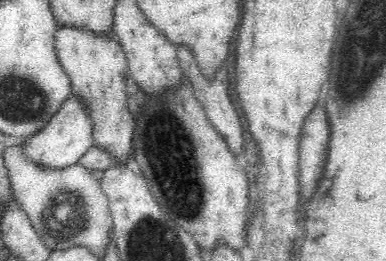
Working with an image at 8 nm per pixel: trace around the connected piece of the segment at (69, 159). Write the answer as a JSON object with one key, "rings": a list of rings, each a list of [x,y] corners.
{"rings":[[[71,95],[59,111],[39,131],[21,138],[21,154],[27,162],[43,169],[64,169],[79,163],[85,152],[93,146],[93,128],[86,107]]]}

